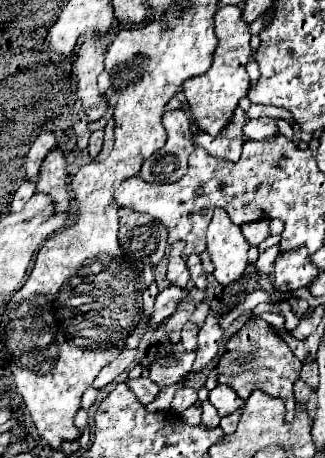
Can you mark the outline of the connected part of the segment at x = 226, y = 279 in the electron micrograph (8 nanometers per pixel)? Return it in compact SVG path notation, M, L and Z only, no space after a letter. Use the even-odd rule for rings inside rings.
M216 208L208 226L208 246L206 246L212 264L214 278L226 286L238 280L248 264L248 242L230 216L224 210Z

